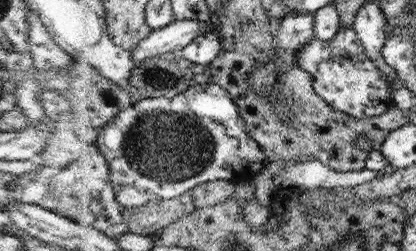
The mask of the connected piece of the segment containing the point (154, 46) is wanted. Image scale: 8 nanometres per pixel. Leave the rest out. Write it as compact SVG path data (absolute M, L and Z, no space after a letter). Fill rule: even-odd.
M178 20L162 29L152 32L142 40L132 52L137 63L164 54L179 54L189 46L200 34L206 33L208 25L199 20Z

